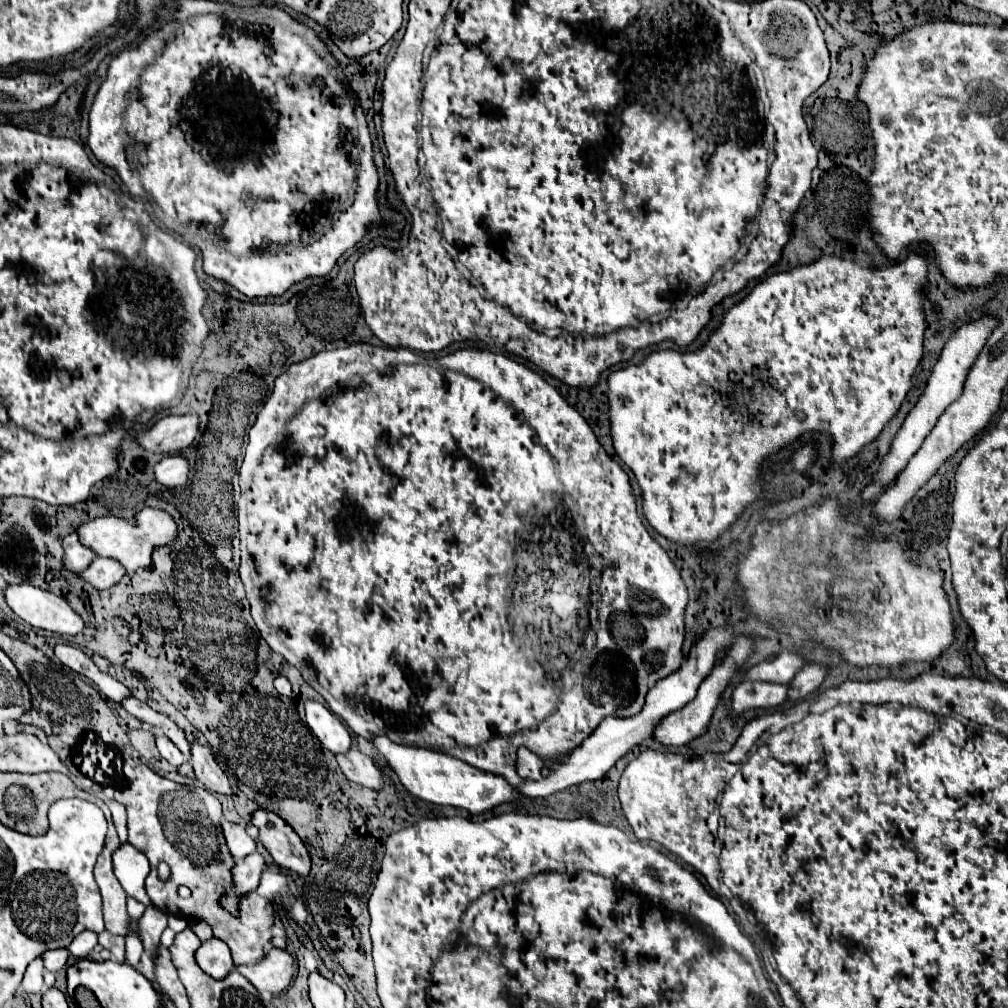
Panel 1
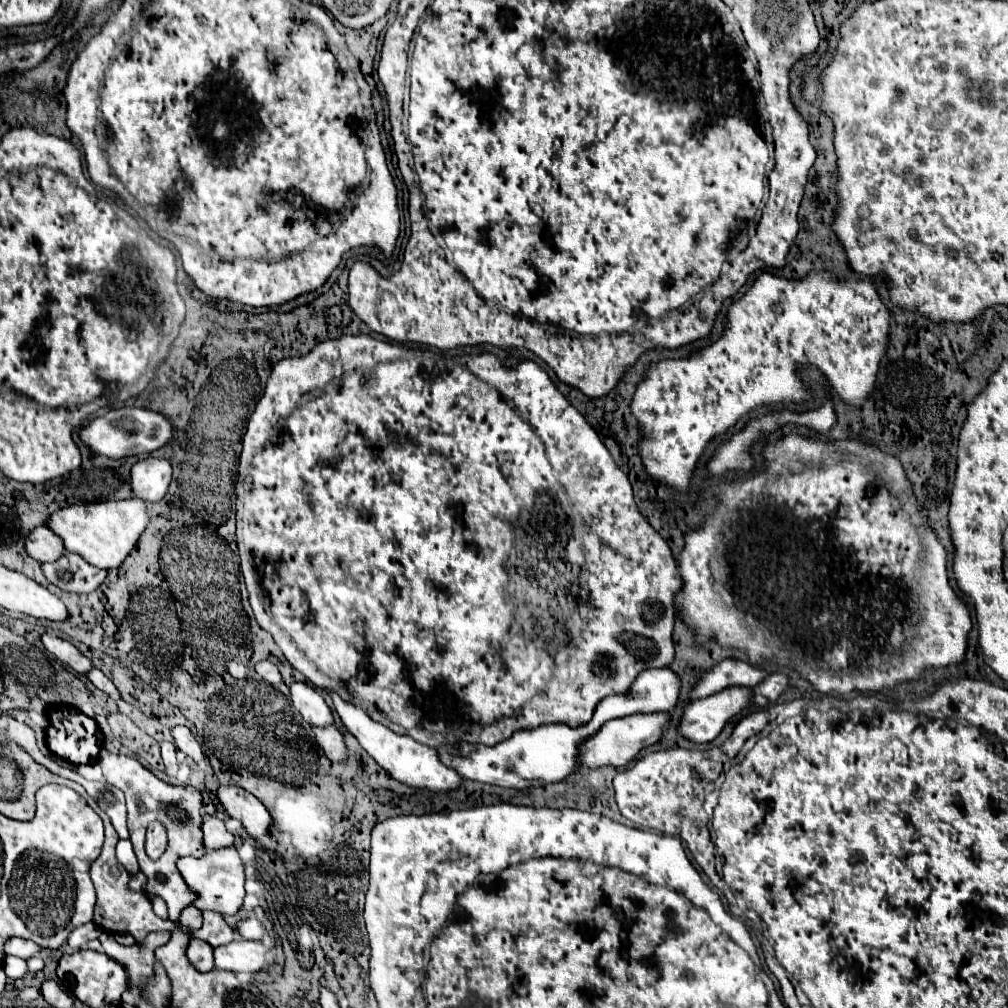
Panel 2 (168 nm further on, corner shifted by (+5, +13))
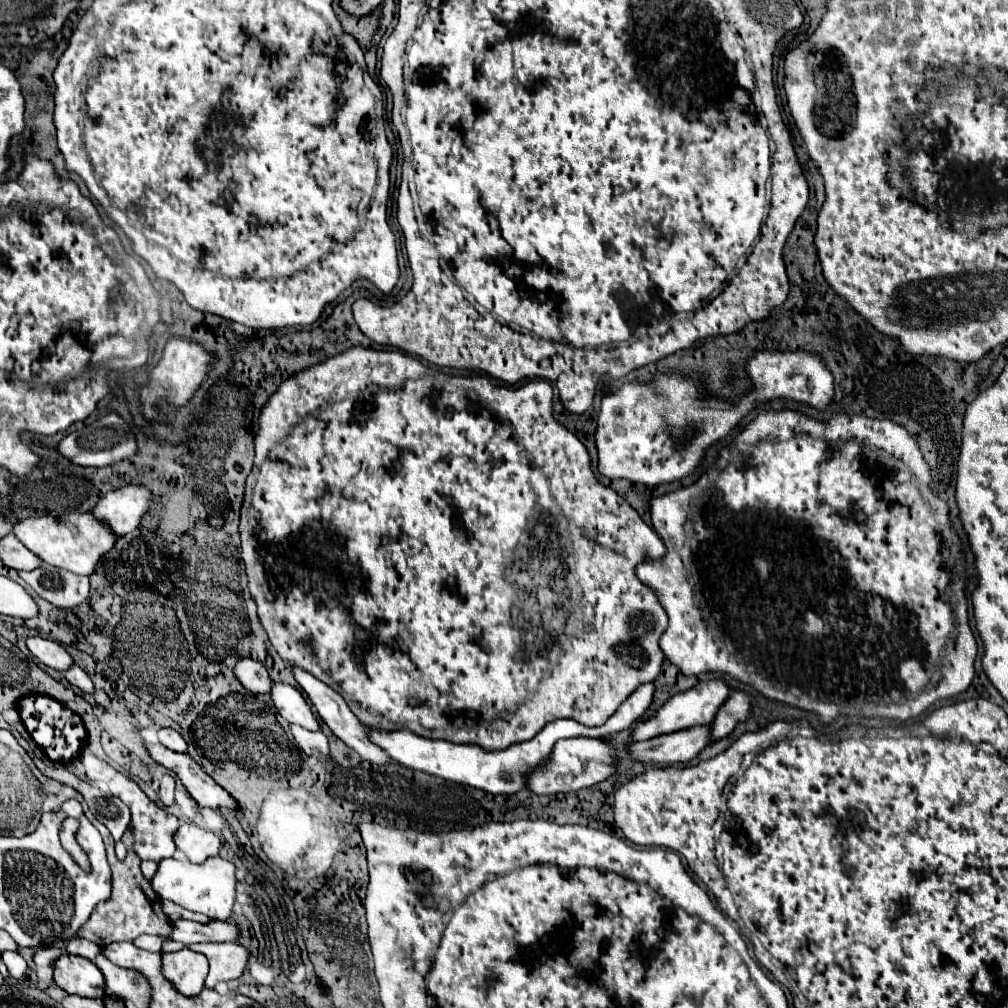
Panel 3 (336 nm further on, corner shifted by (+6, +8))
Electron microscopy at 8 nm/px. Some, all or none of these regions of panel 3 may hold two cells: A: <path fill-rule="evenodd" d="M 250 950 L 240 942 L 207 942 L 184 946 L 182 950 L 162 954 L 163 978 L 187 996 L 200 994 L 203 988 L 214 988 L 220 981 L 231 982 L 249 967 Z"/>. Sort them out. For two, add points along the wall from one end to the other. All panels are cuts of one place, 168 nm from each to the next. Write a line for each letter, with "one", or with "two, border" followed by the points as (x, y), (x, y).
A: two, border (188, 946), (201, 952), (206, 958), (208, 971), (205, 977), (205, 985)

